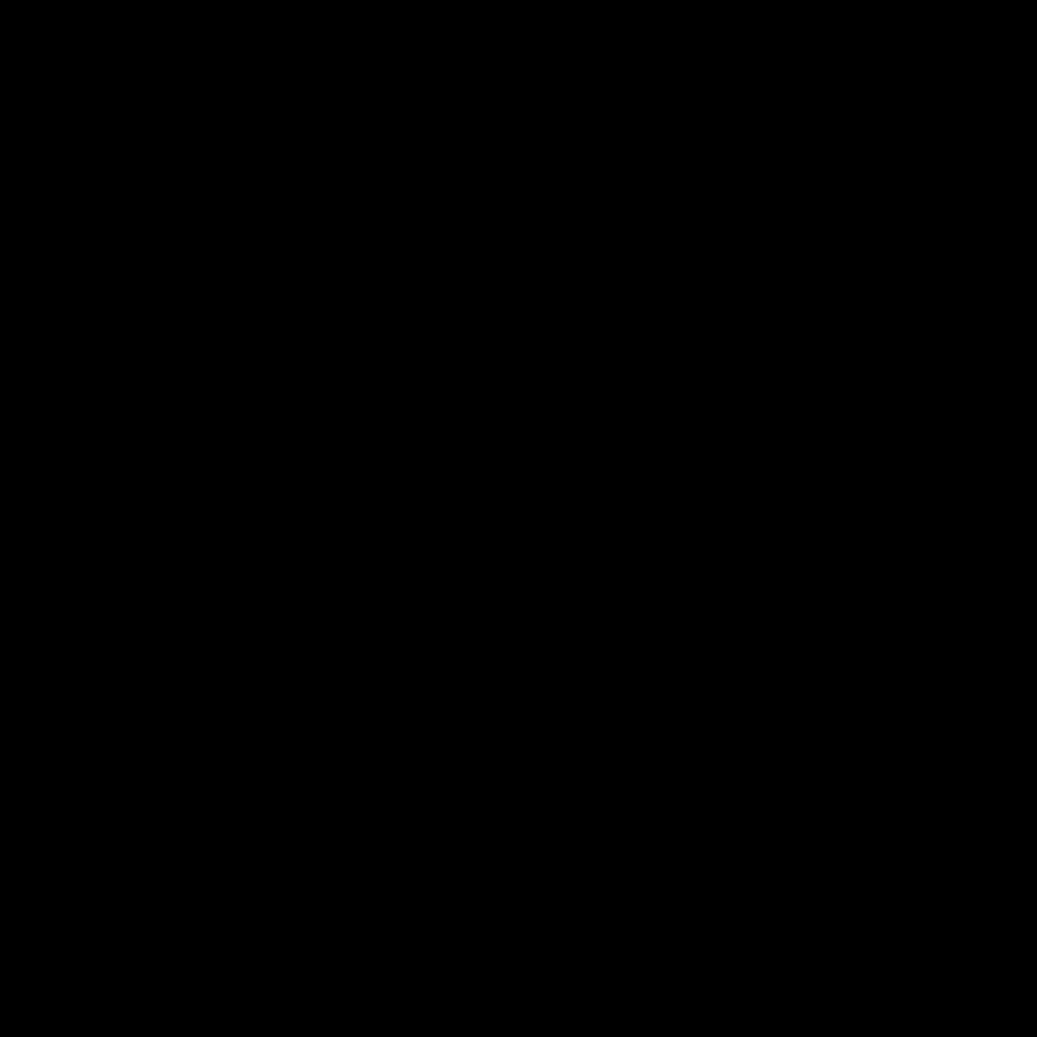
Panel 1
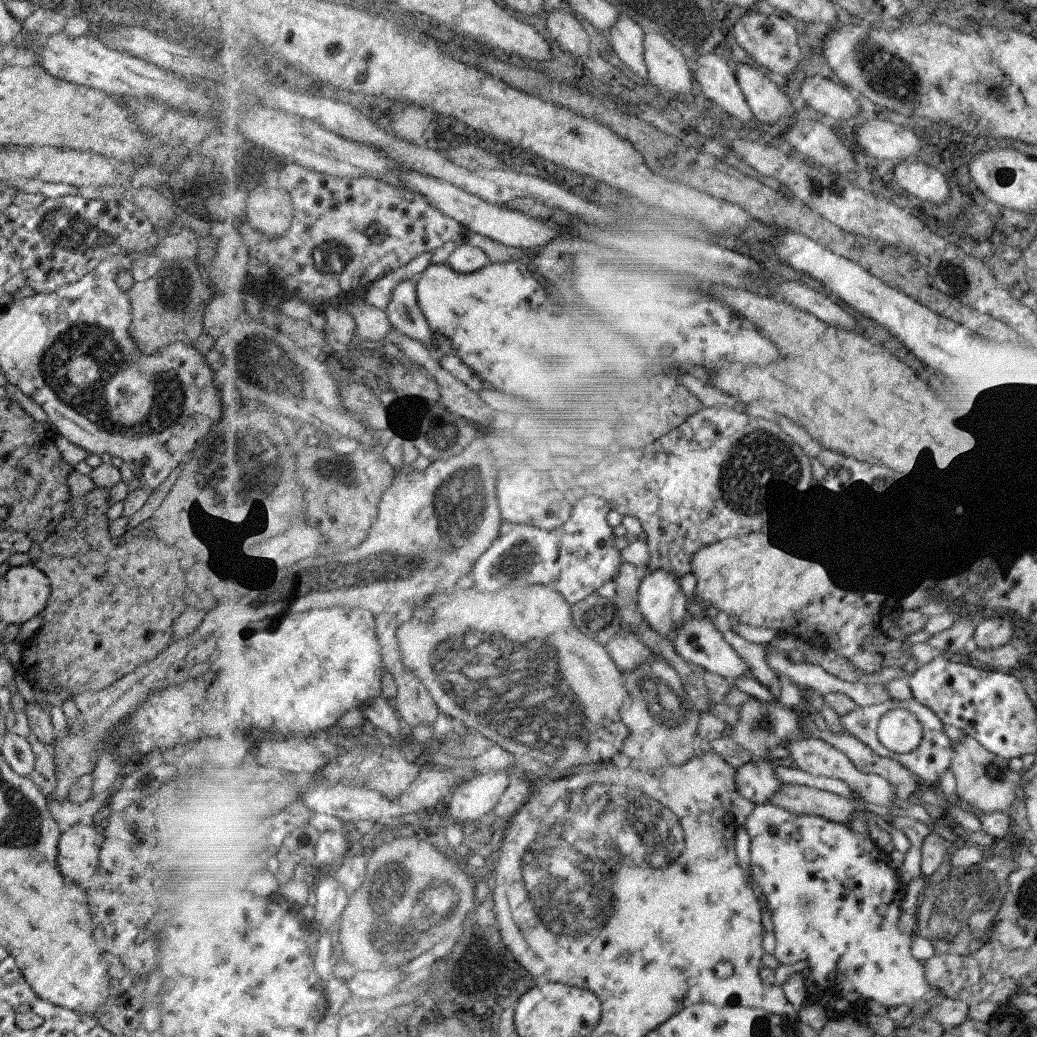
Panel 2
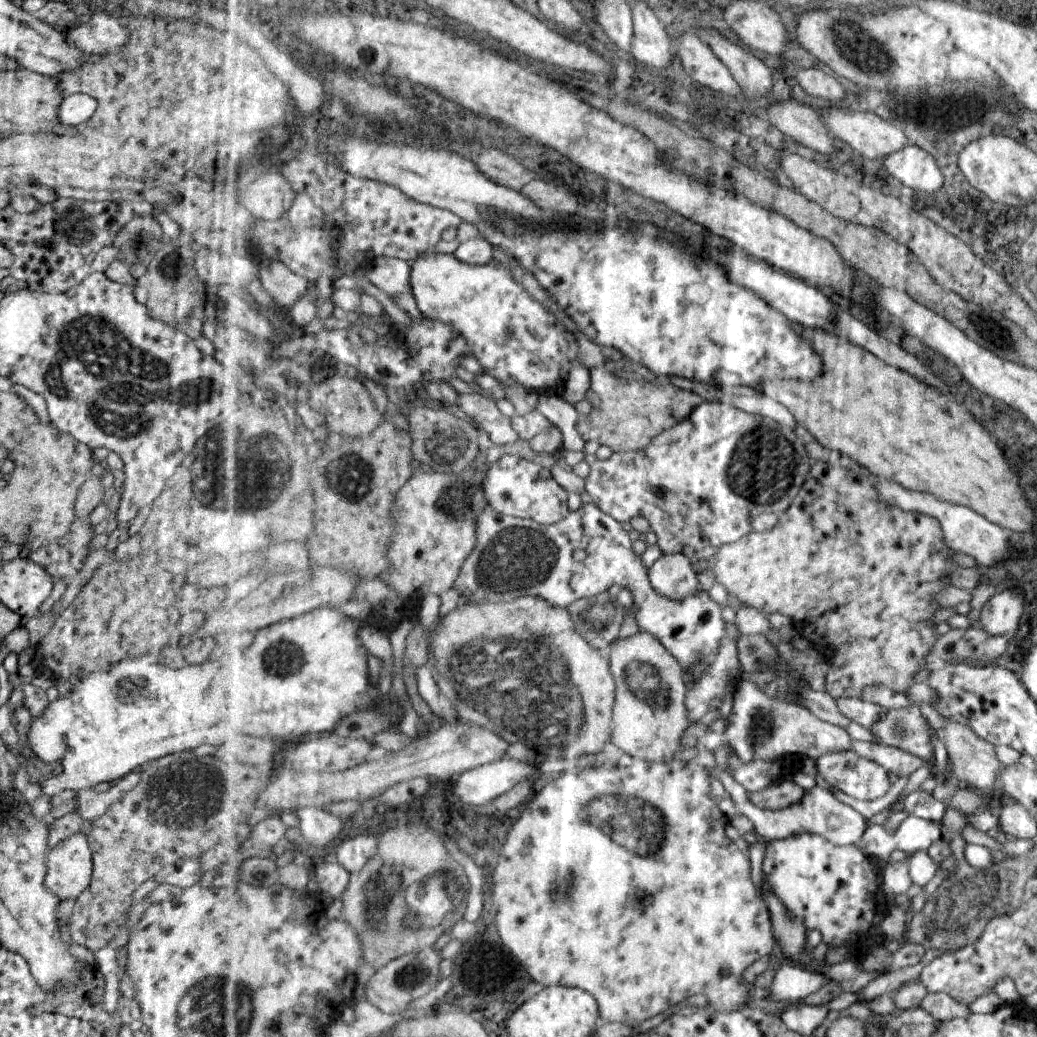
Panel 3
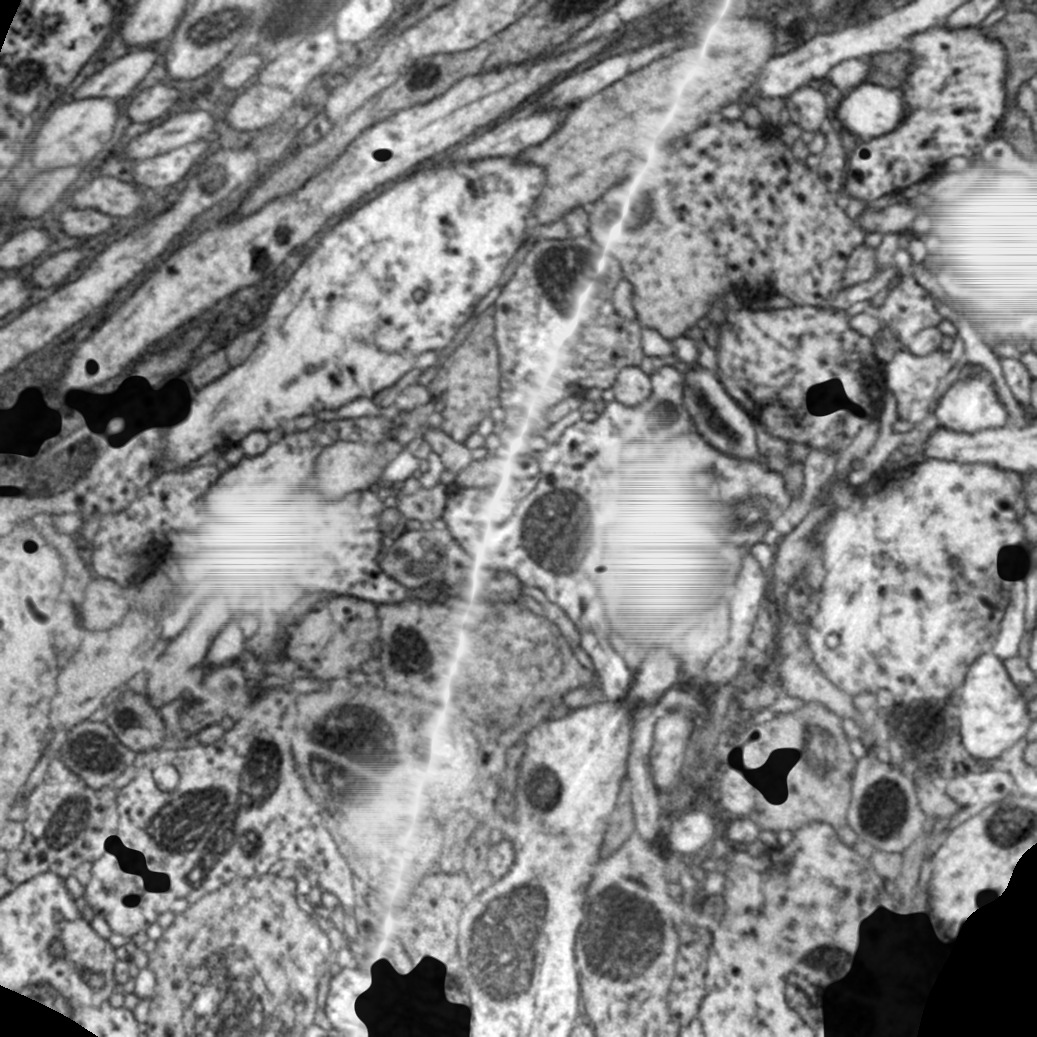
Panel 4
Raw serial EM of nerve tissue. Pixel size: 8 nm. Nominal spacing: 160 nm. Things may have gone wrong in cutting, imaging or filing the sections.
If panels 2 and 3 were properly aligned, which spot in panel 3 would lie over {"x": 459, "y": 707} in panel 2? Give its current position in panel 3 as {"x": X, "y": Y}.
{"x": 459, "y": 707}

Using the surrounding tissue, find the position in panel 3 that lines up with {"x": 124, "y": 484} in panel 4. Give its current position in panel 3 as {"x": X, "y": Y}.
{"x": 384, "y": 148}

